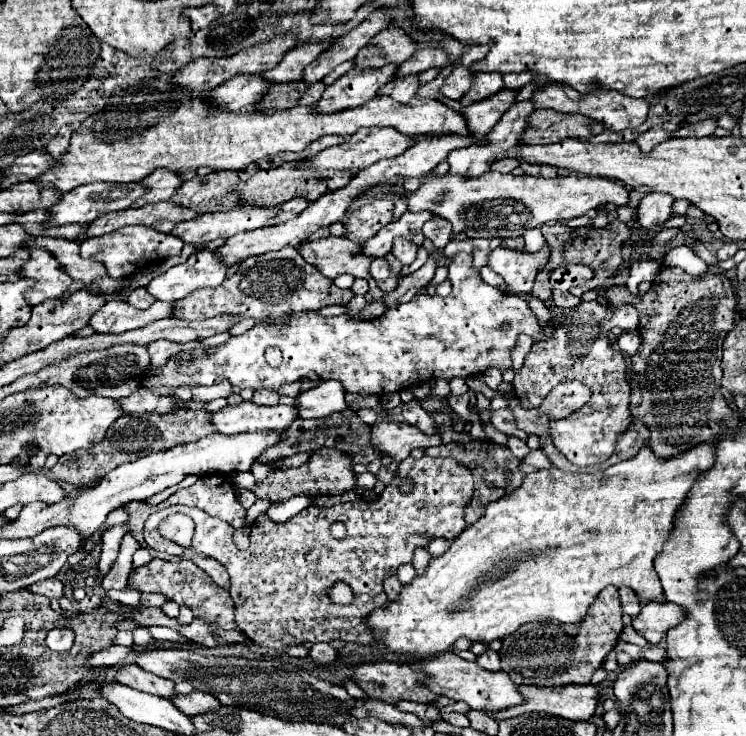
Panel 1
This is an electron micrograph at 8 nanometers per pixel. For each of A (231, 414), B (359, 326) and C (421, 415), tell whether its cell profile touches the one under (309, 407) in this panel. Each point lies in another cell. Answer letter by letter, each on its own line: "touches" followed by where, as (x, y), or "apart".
A: touches (295, 411)
B: touches (337, 381)
C: apart

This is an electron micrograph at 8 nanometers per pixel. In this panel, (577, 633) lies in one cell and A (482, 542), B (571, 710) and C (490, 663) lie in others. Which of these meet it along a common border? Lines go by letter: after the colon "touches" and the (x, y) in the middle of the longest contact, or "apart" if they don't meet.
A: touches (560, 621)
B: touches (554, 686)
C: touches (499, 660)

